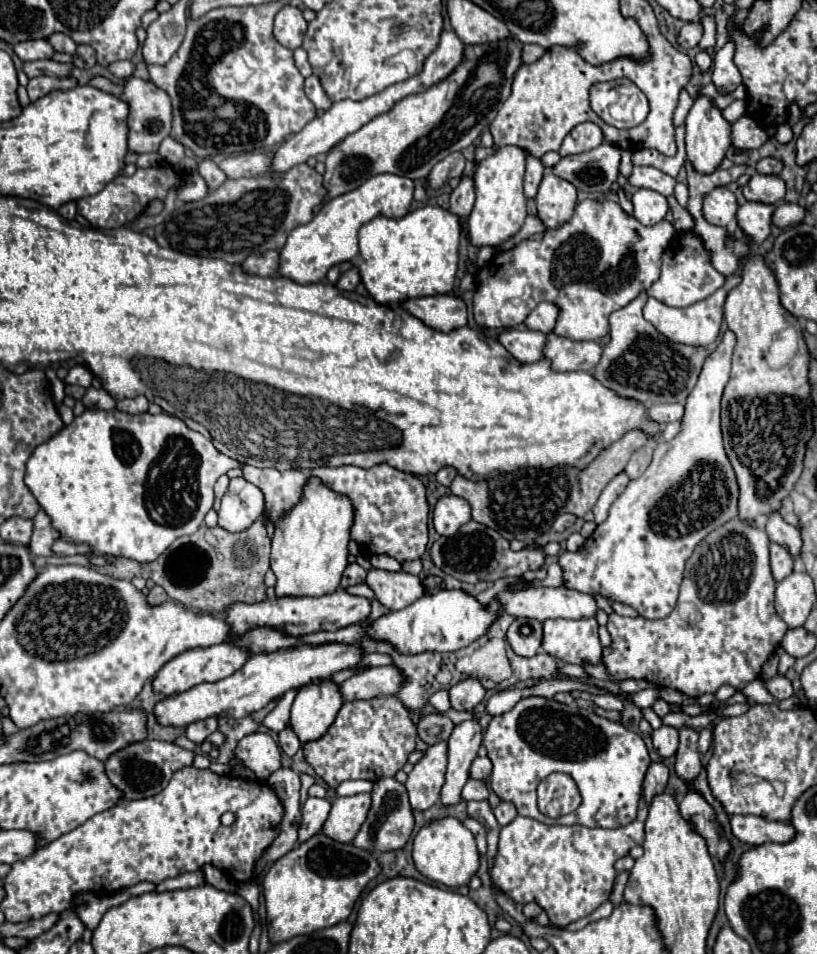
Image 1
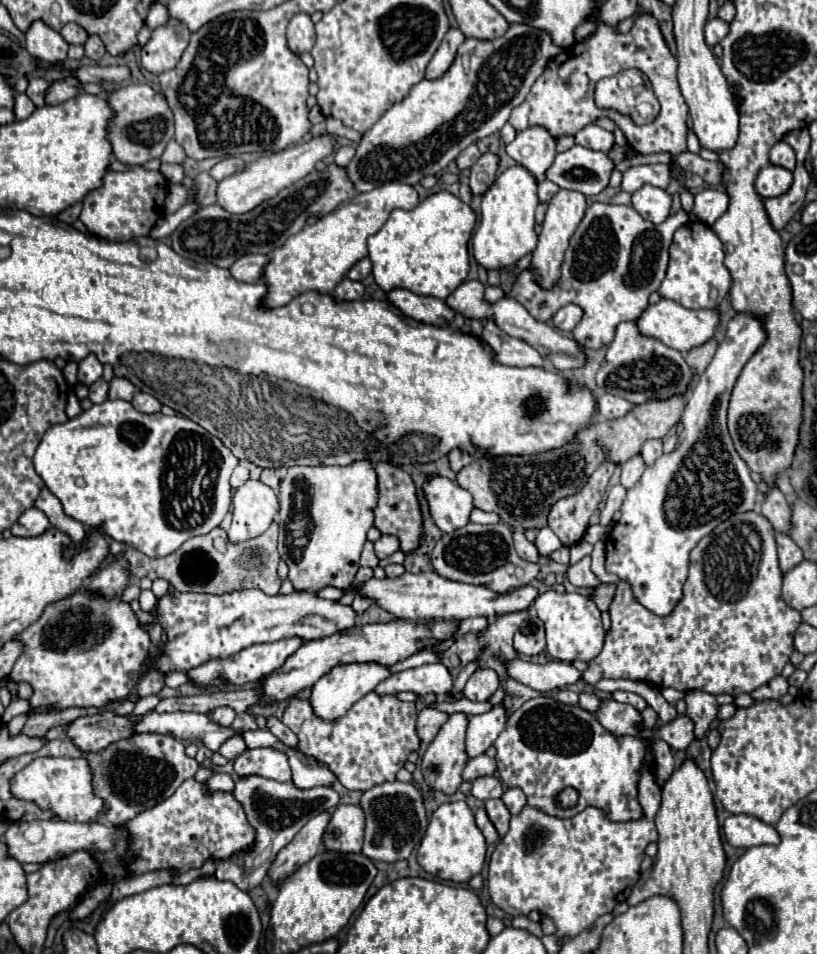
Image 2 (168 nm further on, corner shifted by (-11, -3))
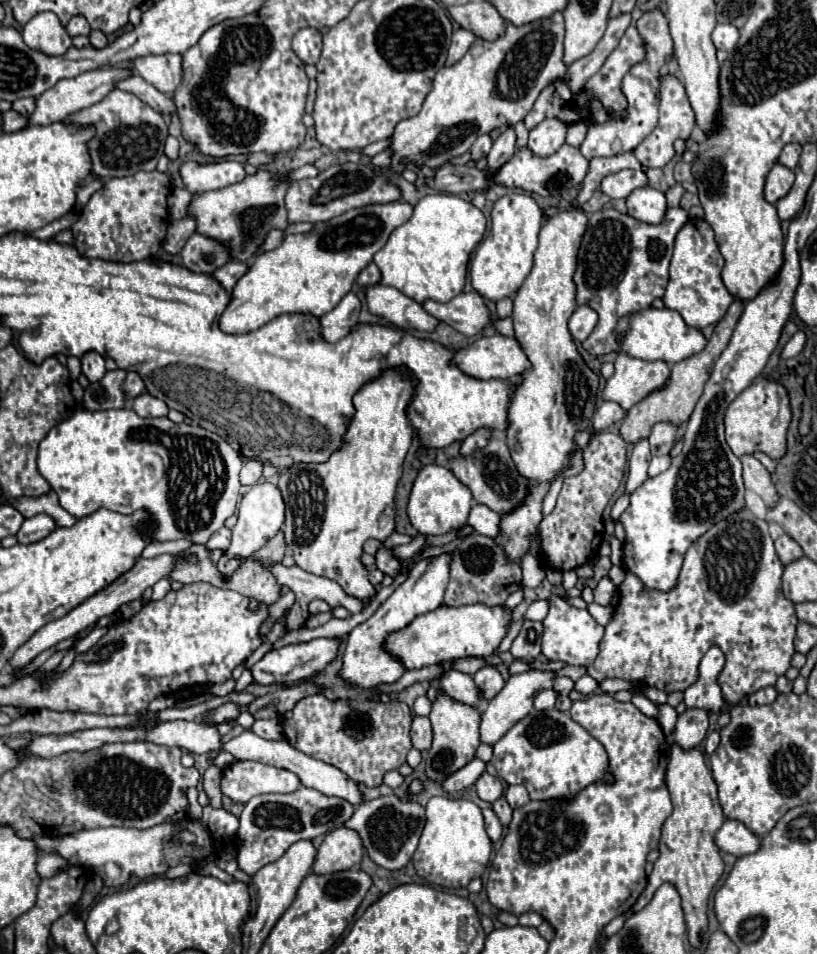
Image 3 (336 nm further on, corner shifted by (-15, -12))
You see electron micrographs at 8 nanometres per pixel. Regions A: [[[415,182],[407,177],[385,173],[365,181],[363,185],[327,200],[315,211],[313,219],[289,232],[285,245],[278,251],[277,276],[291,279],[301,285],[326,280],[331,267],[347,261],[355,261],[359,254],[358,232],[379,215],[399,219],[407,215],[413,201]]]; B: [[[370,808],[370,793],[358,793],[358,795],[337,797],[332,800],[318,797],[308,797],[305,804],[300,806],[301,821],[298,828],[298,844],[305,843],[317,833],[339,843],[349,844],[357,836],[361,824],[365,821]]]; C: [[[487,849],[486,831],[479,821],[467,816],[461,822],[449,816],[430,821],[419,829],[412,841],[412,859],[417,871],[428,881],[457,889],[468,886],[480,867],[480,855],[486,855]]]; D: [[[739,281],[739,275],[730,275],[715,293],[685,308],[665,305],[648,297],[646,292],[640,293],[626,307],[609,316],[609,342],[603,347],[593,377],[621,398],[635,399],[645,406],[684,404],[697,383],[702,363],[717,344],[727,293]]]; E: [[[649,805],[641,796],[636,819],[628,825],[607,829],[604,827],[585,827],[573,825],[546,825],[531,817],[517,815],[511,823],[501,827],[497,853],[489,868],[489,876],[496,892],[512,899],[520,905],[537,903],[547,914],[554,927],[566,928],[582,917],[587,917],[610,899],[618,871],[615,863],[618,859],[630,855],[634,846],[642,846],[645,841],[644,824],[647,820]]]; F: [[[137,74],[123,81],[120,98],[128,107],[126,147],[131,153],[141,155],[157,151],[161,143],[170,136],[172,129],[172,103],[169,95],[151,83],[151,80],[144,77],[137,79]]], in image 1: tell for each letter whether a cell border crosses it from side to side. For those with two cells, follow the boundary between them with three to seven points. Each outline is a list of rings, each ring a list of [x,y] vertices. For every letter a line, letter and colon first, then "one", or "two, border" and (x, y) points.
A: one
B: two, border (331, 800), (330, 810), (320, 828), (320, 832)
C: two, border (462, 821), (462, 824), (474, 836), (476, 849), (480, 854)
D: two, border (648, 297), (641, 310), (642, 316), (662, 334), (676, 343), (710, 349)
E: one
F: one

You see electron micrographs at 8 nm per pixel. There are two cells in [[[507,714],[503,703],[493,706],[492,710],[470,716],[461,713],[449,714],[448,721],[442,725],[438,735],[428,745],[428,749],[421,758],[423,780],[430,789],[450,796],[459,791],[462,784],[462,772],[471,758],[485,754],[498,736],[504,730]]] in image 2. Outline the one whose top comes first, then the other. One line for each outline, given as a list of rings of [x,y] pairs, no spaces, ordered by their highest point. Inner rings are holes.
[[[503,703],[493,706],[492,710],[470,716],[465,735],[465,750],[468,758],[485,754],[504,730],[507,714]]]
[[[461,713],[449,714],[448,721],[442,725],[438,735],[428,745],[428,749],[421,758],[420,768],[422,768],[423,780],[430,789],[435,792],[441,792],[450,796],[459,791],[462,784],[462,772],[469,762],[465,750],[465,735],[468,727],[468,715]]]

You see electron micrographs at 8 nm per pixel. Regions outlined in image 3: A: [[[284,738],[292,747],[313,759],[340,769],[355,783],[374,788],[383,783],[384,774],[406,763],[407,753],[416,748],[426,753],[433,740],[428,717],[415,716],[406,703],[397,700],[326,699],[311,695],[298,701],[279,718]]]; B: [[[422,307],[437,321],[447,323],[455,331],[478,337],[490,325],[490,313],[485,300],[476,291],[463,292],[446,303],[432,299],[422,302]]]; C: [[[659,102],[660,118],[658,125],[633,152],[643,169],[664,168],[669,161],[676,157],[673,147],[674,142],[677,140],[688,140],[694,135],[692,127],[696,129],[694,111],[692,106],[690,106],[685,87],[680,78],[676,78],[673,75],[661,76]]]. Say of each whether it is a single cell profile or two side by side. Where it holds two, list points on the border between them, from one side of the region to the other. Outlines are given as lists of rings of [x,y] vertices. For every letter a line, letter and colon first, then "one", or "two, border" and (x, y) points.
A: two, border (414, 715), (409, 726), (410, 742), (413, 747)
B: one
C: one

